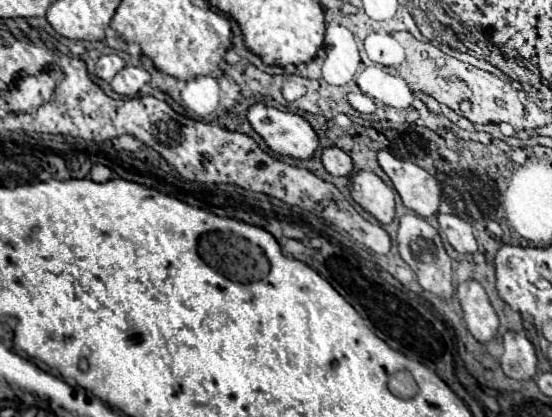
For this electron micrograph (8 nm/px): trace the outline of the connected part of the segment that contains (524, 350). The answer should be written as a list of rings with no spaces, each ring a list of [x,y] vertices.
[[[506,331],[504,333],[504,353],[500,357],[502,371],[518,381],[532,379],[536,375],[536,353],[532,343],[516,331]]]

